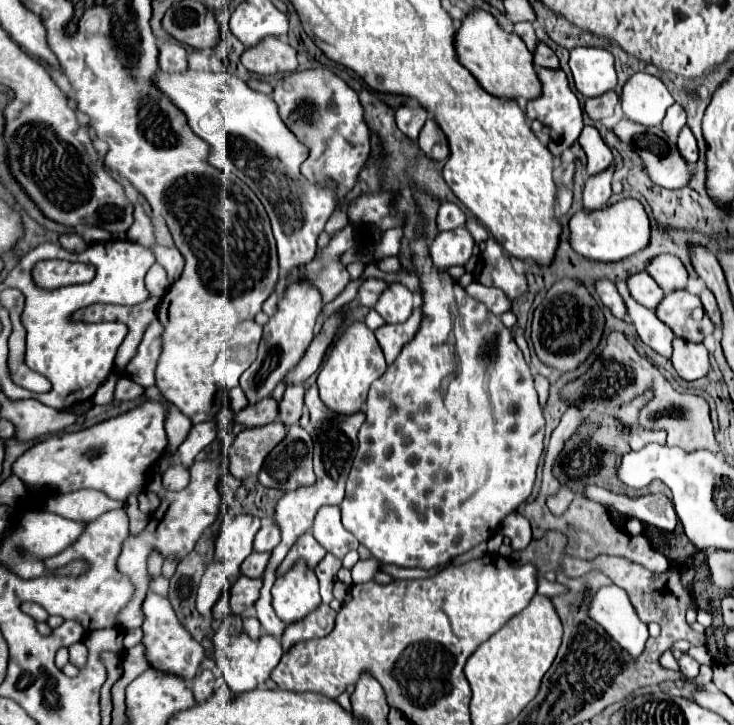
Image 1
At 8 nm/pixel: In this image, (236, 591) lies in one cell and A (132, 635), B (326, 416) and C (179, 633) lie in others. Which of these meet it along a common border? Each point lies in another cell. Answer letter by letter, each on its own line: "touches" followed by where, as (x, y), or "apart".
A: apart
B: touches (259, 594)
C: apart

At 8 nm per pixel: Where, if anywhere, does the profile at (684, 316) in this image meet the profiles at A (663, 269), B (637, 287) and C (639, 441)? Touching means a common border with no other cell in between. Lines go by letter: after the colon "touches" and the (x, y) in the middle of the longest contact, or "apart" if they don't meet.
A: touches (675, 289)
B: touches (660, 301)
C: apart

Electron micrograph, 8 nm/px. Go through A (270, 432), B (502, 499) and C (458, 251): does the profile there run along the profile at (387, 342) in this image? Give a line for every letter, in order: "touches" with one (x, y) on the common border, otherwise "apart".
A: apart
B: touches (412, 337)
C: apart

